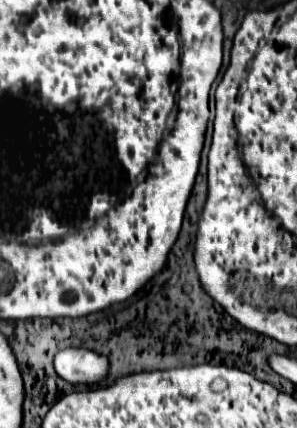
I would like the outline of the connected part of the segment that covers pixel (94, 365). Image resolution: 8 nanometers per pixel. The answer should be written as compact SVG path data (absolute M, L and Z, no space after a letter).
M68 347L54 357L56 373L68 383L98 383L108 373L108 359L80 347Z

